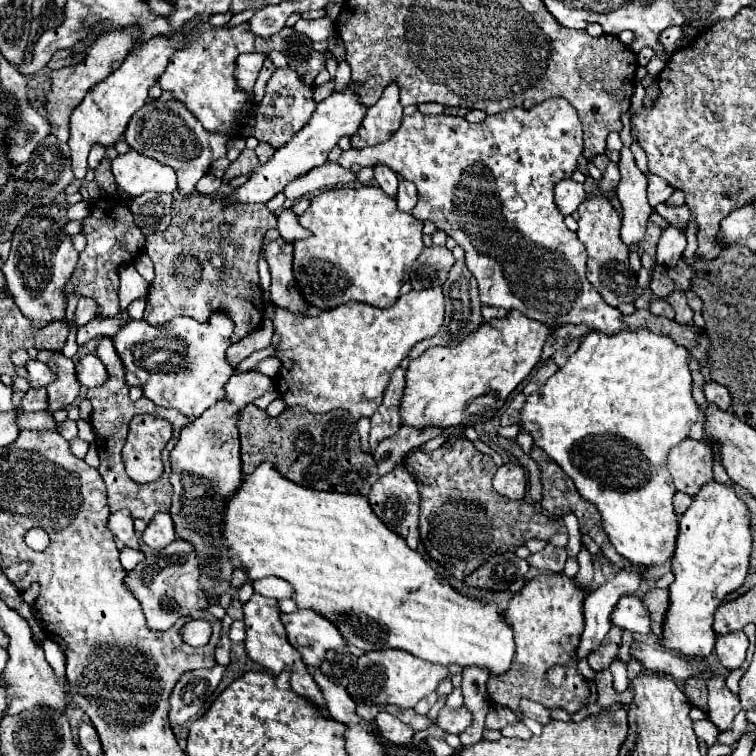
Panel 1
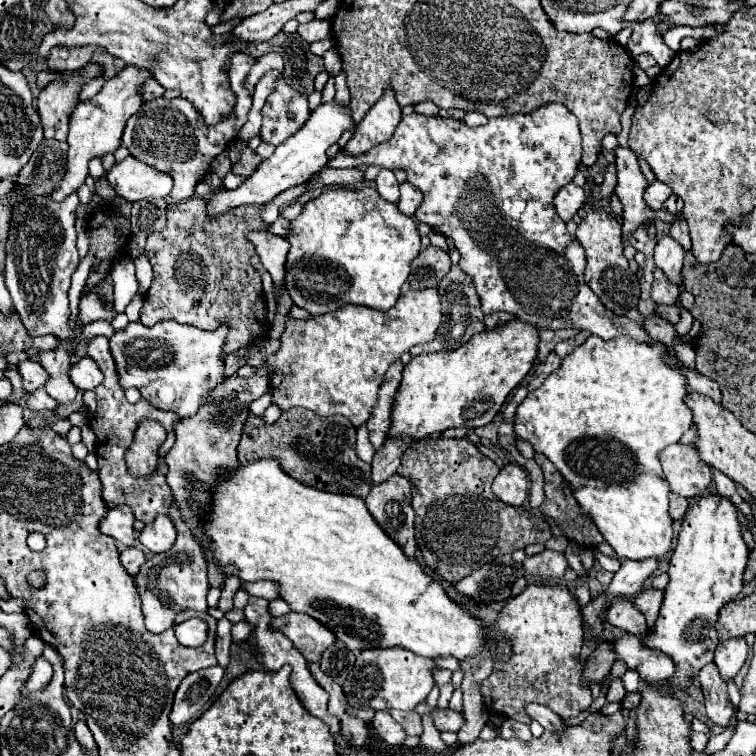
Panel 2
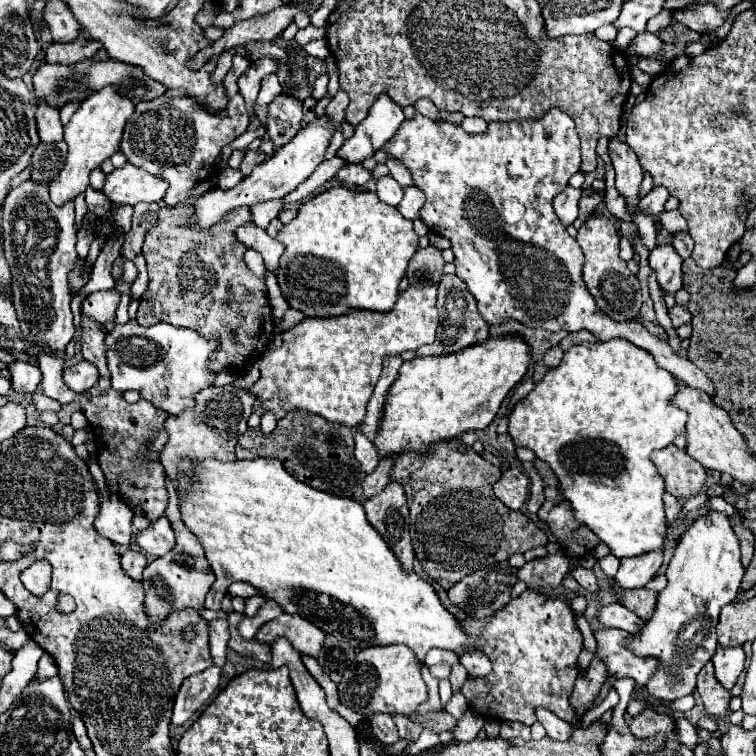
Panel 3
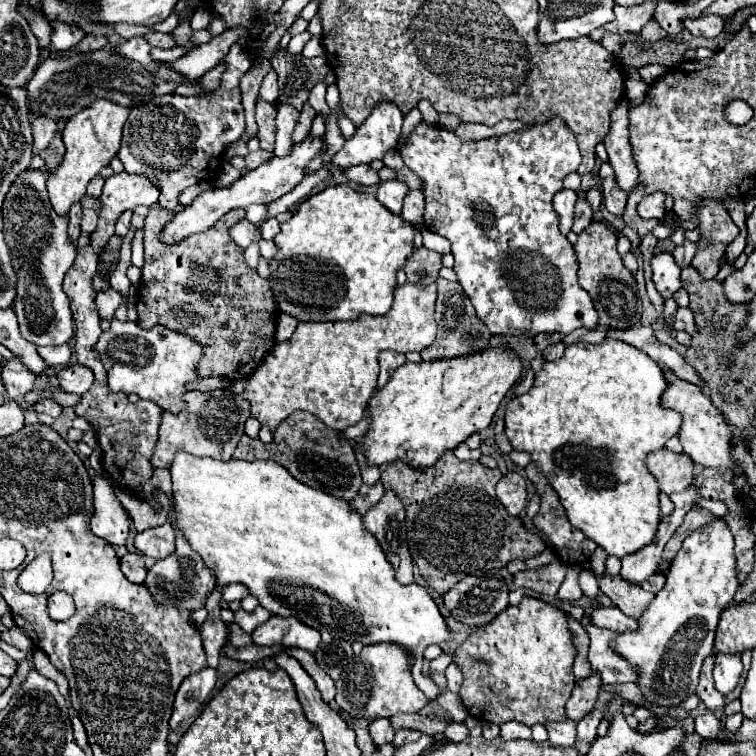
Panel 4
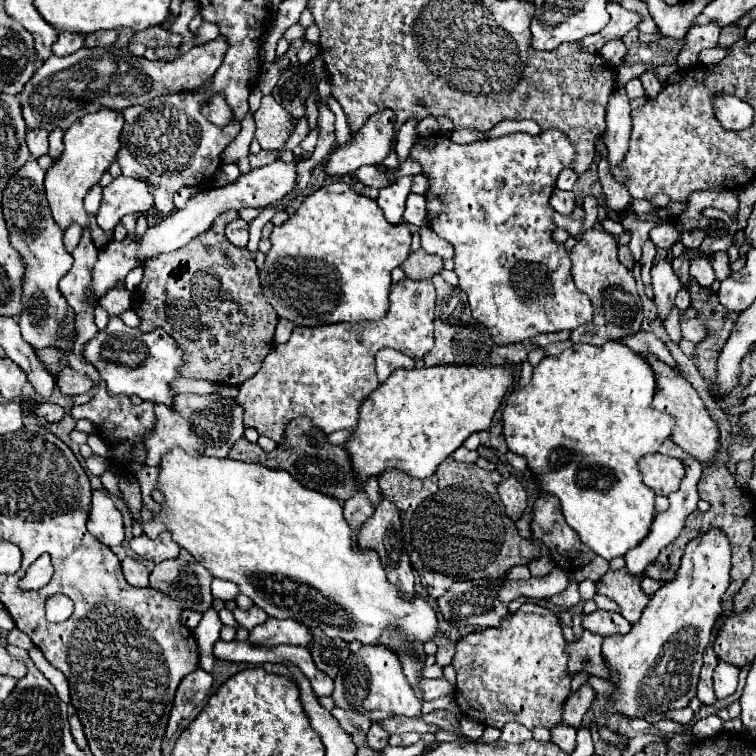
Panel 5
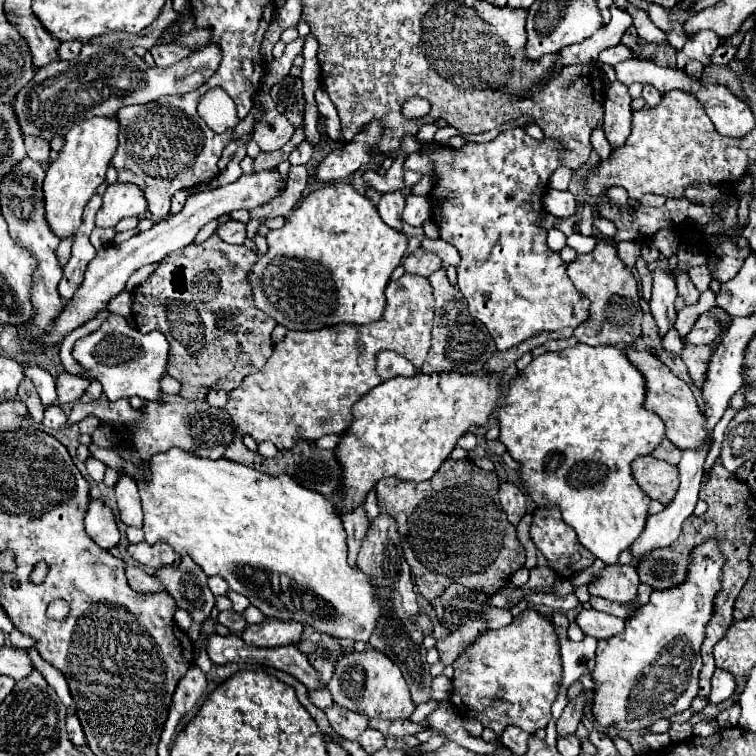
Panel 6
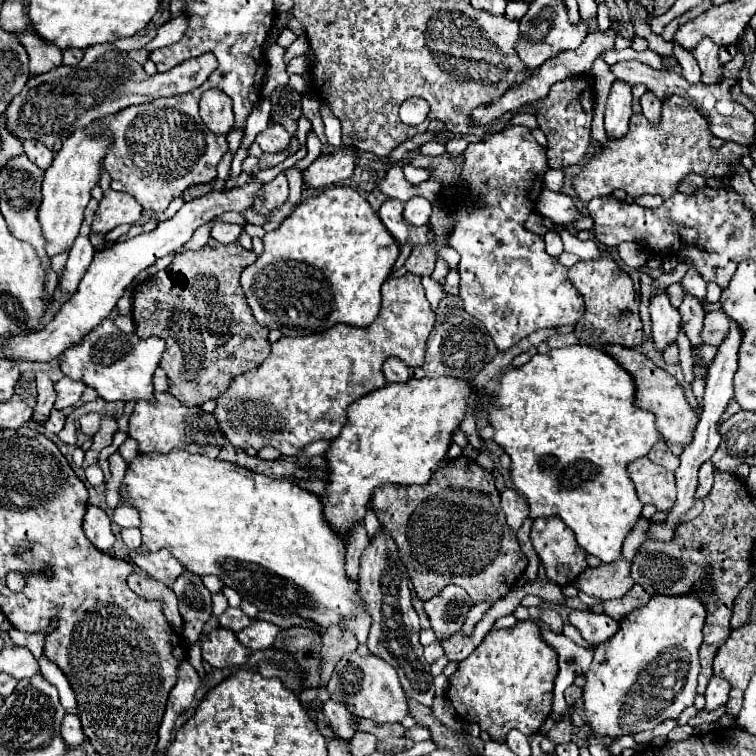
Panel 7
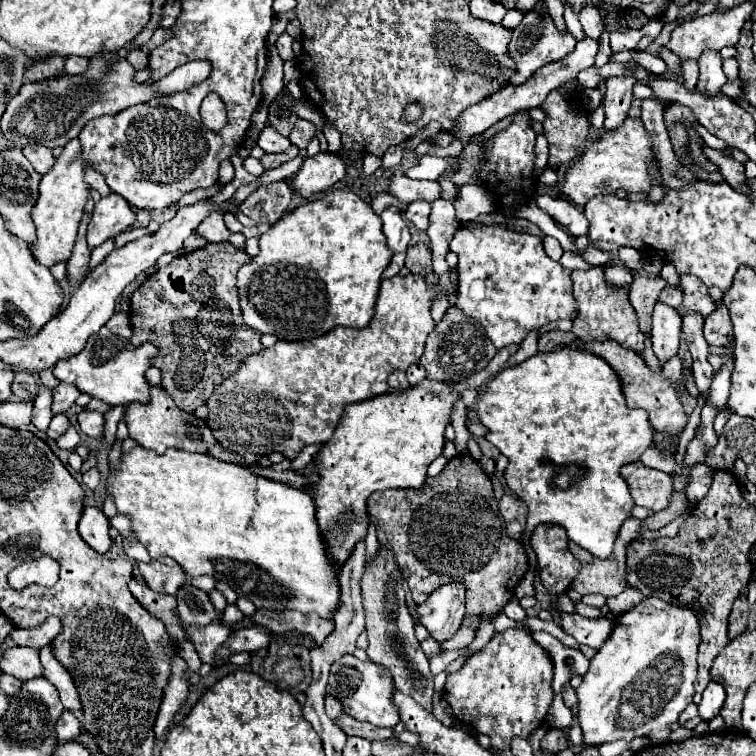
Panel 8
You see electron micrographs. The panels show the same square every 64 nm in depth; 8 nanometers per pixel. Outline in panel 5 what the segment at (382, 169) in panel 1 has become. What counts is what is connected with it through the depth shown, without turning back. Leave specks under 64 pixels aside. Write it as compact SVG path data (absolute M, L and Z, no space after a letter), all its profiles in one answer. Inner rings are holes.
M402 176L400 180L392 182L392 186L384 186L378 194L378 206L384 210L384 216L388 222L400 224L402 222L402 212L404 212L404 202L406 196L410 194L412 186L412 176Z

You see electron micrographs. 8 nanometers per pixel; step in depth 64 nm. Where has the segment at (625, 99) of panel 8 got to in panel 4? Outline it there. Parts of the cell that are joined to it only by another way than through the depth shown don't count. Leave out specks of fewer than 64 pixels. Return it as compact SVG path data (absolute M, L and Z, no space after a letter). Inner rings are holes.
M622 100L612 112L612 126L604 138L608 162L616 172L616 182L624 192L632 192L638 184L638 170L628 142L628 104Z

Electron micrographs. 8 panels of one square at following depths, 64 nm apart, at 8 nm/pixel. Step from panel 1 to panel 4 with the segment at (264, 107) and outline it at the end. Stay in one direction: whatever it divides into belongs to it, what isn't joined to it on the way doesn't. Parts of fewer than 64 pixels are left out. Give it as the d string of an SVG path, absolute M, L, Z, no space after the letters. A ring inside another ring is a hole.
M288 104L276 106L276 118L274 118L276 120L276 148L274 148L276 156L286 156L290 152L292 132L298 118L300 118L300 110L296 110L294 106L288 106Z

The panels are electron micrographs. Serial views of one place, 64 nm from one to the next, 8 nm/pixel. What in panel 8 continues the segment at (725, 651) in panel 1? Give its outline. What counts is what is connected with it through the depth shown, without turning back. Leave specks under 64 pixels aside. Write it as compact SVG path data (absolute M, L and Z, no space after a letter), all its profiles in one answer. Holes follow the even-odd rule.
M710 682L702 692L702 702L698 706L698 716L704 720L712 720L724 704L724 686L720 682Z

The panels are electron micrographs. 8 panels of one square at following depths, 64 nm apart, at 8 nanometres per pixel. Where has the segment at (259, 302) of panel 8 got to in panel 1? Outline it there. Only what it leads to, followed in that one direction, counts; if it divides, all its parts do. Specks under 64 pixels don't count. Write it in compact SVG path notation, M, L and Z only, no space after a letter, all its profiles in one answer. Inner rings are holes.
M372 184L318 194L298 222L312 230L312 236L294 242L294 274L304 298L320 308L336 308L350 300L376 308L392 306L400 296L404 274L424 250L424 222L398 210L396 200Z

